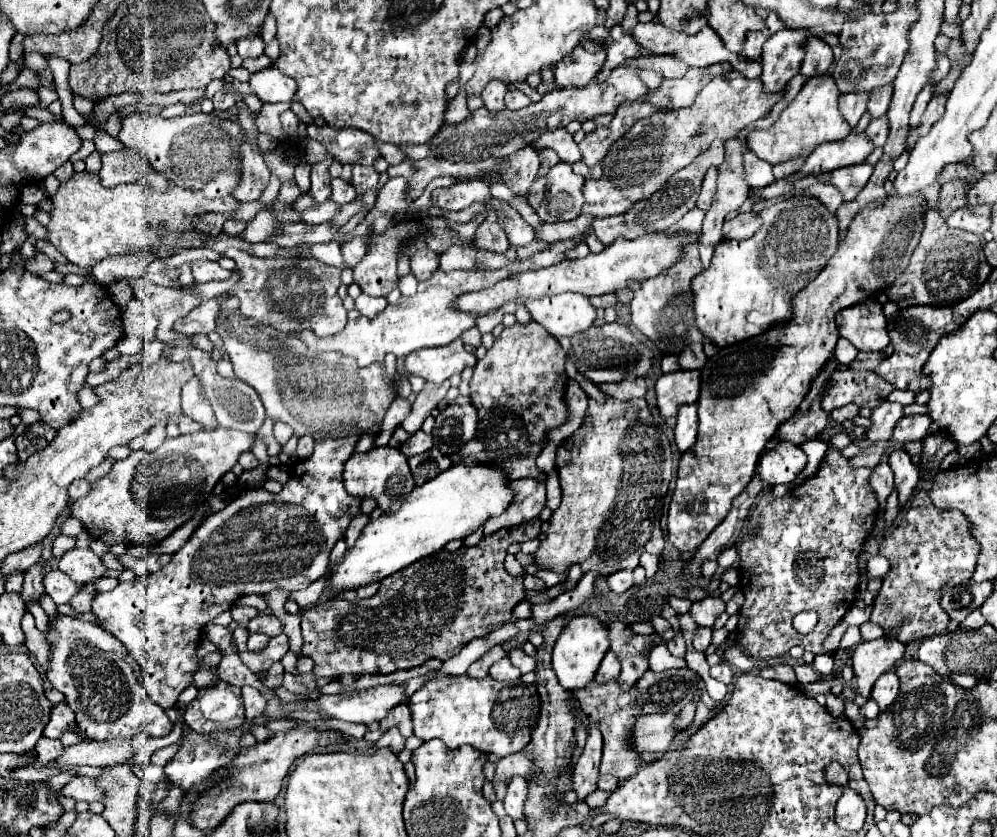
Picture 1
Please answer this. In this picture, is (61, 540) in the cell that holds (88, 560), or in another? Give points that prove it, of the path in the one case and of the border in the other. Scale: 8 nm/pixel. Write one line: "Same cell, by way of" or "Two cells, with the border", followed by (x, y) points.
Two cells, with the border (55, 563), (58, 559), (61, 559), (61, 556), (67, 550), (75, 547), (76, 537)

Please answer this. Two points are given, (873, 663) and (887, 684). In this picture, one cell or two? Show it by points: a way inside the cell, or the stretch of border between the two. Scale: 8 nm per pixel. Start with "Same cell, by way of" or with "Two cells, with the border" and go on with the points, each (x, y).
Two cells, with the border (870, 699), (873, 686), (875, 685), (875, 682), (879, 679), (879, 676), (882, 676), (885, 672), (888, 672), (889, 670), (894, 670)

